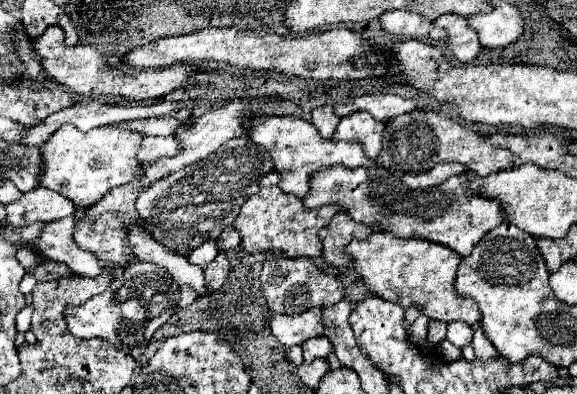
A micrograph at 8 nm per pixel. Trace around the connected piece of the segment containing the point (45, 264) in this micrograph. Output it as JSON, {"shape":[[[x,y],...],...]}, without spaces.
{"shape":[[[42,260],[40,266],[32,268],[32,274],[36,276],[36,280],[46,282],[46,280],[56,280],[56,278],[64,278],[64,276],[72,276],[72,270],[62,264],[62,262],[52,262],[52,260]]]}

